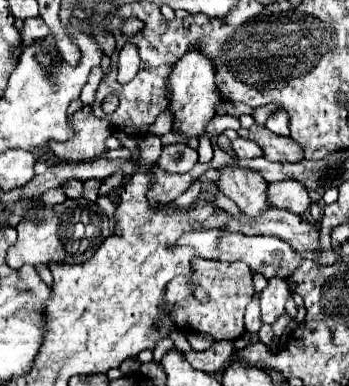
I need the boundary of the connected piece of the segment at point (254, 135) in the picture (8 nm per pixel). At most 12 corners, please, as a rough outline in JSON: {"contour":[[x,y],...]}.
{"contour":[[264,125],[238,129],[258,143],[268,161],[296,163],[304,151]]}

